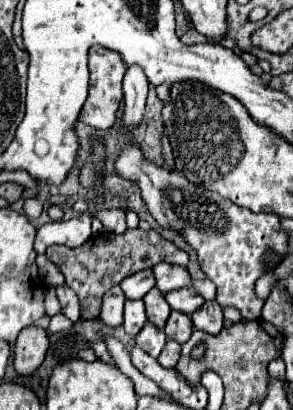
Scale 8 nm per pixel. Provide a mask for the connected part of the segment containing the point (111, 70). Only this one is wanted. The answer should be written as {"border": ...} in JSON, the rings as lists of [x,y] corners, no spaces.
{"border":[[[93,45],[89,49],[89,71],[91,71],[91,81],[89,81],[89,97],[81,109],[79,121],[83,121],[85,125],[91,127],[99,127],[99,129],[111,129],[117,125],[117,117],[115,111],[119,107],[119,101],[123,97],[121,91],[121,79],[127,71],[123,59],[119,59],[117,53],[113,51],[105,51],[105,47],[97,47]]]}

